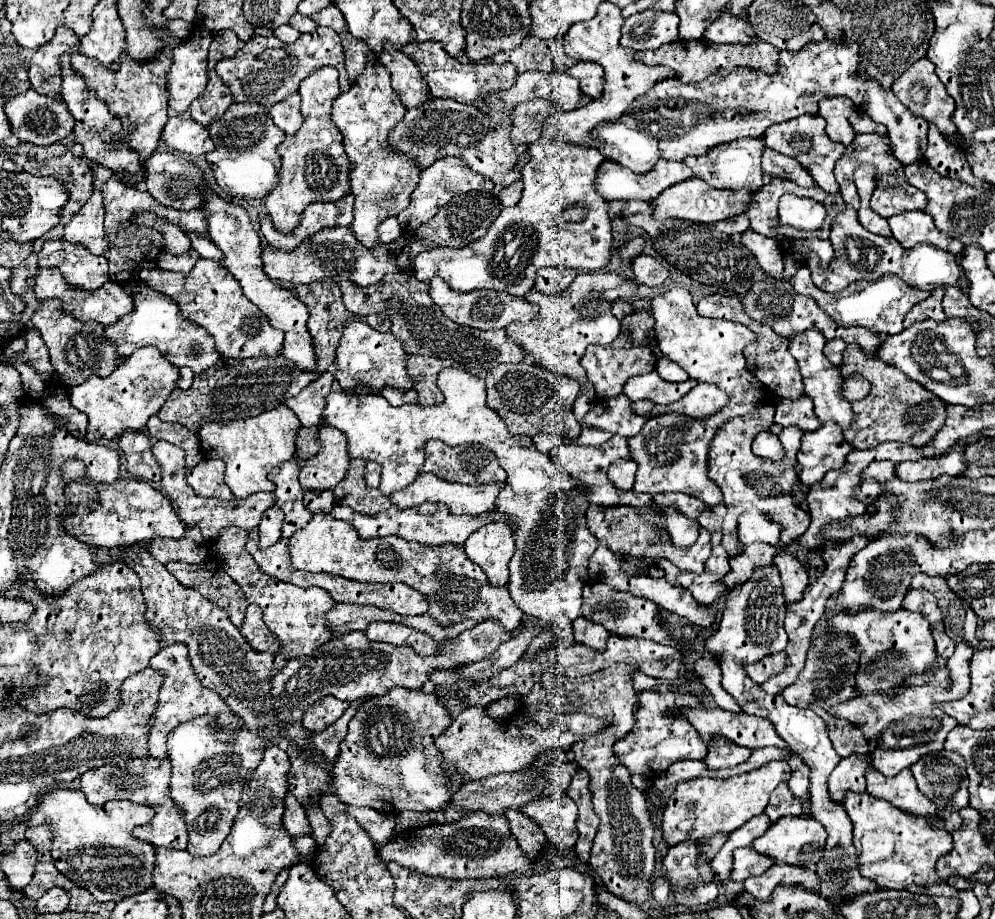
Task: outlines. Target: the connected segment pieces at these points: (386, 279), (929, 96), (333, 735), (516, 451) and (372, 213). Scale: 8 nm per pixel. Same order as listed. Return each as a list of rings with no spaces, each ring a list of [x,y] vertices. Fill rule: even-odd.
[[[407,272],[387,274],[383,276],[381,282],[369,288],[355,286],[349,280],[339,282],[339,286],[343,292],[343,304],[349,312],[357,316],[367,316],[373,312],[389,316],[393,322],[391,332],[395,334],[397,340],[401,340],[403,350],[407,354],[451,358],[463,364],[463,368],[473,368],[473,370],[493,368],[497,364],[517,364],[525,360],[523,348],[511,338],[507,338],[505,330],[491,330],[491,332],[475,330],[475,344],[473,344],[473,336],[465,334],[465,330],[459,324],[445,318],[441,310],[433,304],[433,300],[429,298],[429,284],[419,282],[413,274],[407,274]]]
[[[919,58],[917,62],[911,64],[911,68],[907,68],[905,74],[901,74],[891,90],[895,92],[895,96],[899,96],[899,100],[915,114],[915,116],[923,116],[925,120],[933,120],[933,124],[937,124],[941,128],[941,132],[945,132],[945,138],[949,140],[949,144],[953,146],[963,146],[963,144],[957,144],[957,132],[953,128],[953,122],[951,122],[951,114],[953,114],[953,108],[955,108],[955,100],[947,94],[943,82],[937,78],[935,74],[935,64],[929,62],[927,58]]]
[[[369,698],[355,700],[353,704],[349,704],[349,708],[345,710],[345,714],[335,724],[331,724],[329,728],[325,728],[325,732],[313,732],[311,734],[311,748],[317,750],[317,752],[321,752],[329,764],[333,764],[335,758],[339,756],[339,744],[341,744],[341,740],[347,734],[347,724],[349,724],[351,716],[355,716],[355,712],[361,706],[361,702],[365,702],[365,700],[369,700]]]
[[[445,368],[439,374],[437,386],[445,394],[443,404],[437,406],[419,406],[419,404],[403,404],[399,408],[393,408],[383,396],[377,394],[353,394],[353,392],[341,392],[333,390],[327,396],[327,404],[323,410],[323,418],[327,424],[339,428],[345,432],[349,440],[349,456],[351,458],[365,458],[373,460],[383,466],[381,474],[381,486],[379,490],[383,494],[391,494],[395,490],[401,490],[409,486],[417,474],[419,466],[423,464],[423,448],[427,440],[445,440],[447,444],[465,444],[465,442],[477,442],[487,446],[497,458],[501,468],[507,472],[507,484],[497,496],[497,512],[509,514],[515,518],[517,528],[513,530],[515,538],[515,554],[509,564],[509,592],[513,602],[519,606],[521,600],[521,610],[527,616],[541,618],[551,624],[553,640],[557,646],[569,646],[573,642],[573,632],[571,632],[571,622],[579,616],[579,604],[573,598],[581,598],[581,590],[587,582],[587,564],[591,554],[597,550],[599,542],[597,538],[589,532],[587,528],[587,508],[589,500],[585,498],[583,484],[571,478],[567,472],[559,470],[547,454],[541,454],[529,436],[511,436],[507,430],[507,424],[493,412],[491,408],[485,406],[485,380],[459,370],[459,368]]]
[[[369,62],[351,90],[339,94],[331,108],[331,120],[343,134],[345,152],[355,166],[351,172],[351,194],[355,190],[355,220],[351,224],[351,232],[371,250],[379,244],[377,226],[385,218],[397,216],[405,210],[409,206],[411,192],[419,184],[417,166],[409,158],[387,150],[387,134],[397,122],[403,120],[403,114],[405,106],[397,100],[397,94],[391,88],[389,72],[385,72],[381,62]]]

